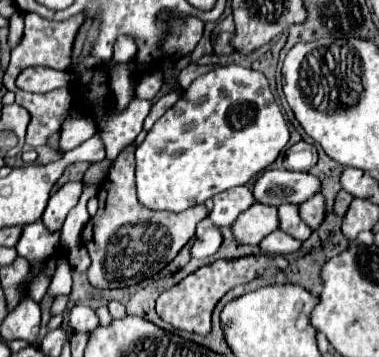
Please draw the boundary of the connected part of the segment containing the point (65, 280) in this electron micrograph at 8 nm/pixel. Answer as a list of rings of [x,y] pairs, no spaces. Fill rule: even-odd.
[[[62,250],[62,254],[58,256],[58,262],[56,262],[56,272],[52,276],[48,294],[52,294],[52,296],[68,294],[70,288],[72,288],[72,268],[68,262],[68,252]]]

